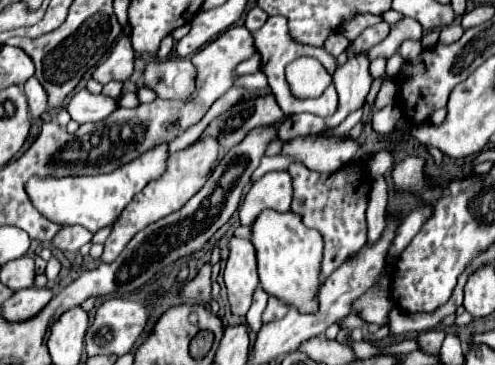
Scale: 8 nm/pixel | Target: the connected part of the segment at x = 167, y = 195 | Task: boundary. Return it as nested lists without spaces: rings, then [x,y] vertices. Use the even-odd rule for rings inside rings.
[[[242,98],[240,102],[236,102],[236,106],[230,112],[222,112],[220,116],[216,116],[206,130],[202,132],[202,136],[198,138],[196,144],[172,154],[166,160],[166,170],[160,178],[152,180],[146,184],[144,192],[140,192],[140,196],[134,196],[134,200],[128,204],[128,208],[124,208],[124,212],[120,214],[120,218],[116,220],[116,224],[112,226],[110,236],[104,242],[104,254],[102,254],[102,262],[112,262],[120,256],[120,252],[126,248],[126,244],[132,240],[132,236],[140,230],[144,230],[148,224],[180,210],[208,180],[208,176],[212,174],[212,170],[216,168],[216,164],[226,156],[226,152],[236,146],[252,128],[260,128],[260,124],[274,124],[282,118],[282,110],[278,106],[278,102],[274,98]]]

